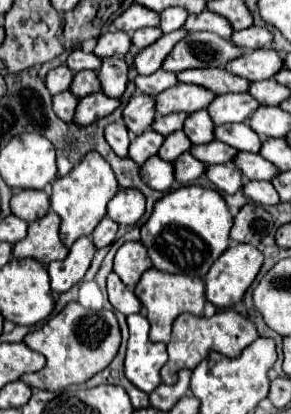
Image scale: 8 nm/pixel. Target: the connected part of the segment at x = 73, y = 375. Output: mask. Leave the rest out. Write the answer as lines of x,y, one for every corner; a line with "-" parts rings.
71,301
59,315
51,317
41,329
27,333
23,341
29,349
45,355
47,365
41,371
24,374
21,380
35,389
59,391
69,385
85,383
95,373
103,371
117,355
117,349
121,345
121,331
113,311
93,311
83,307
81,303

